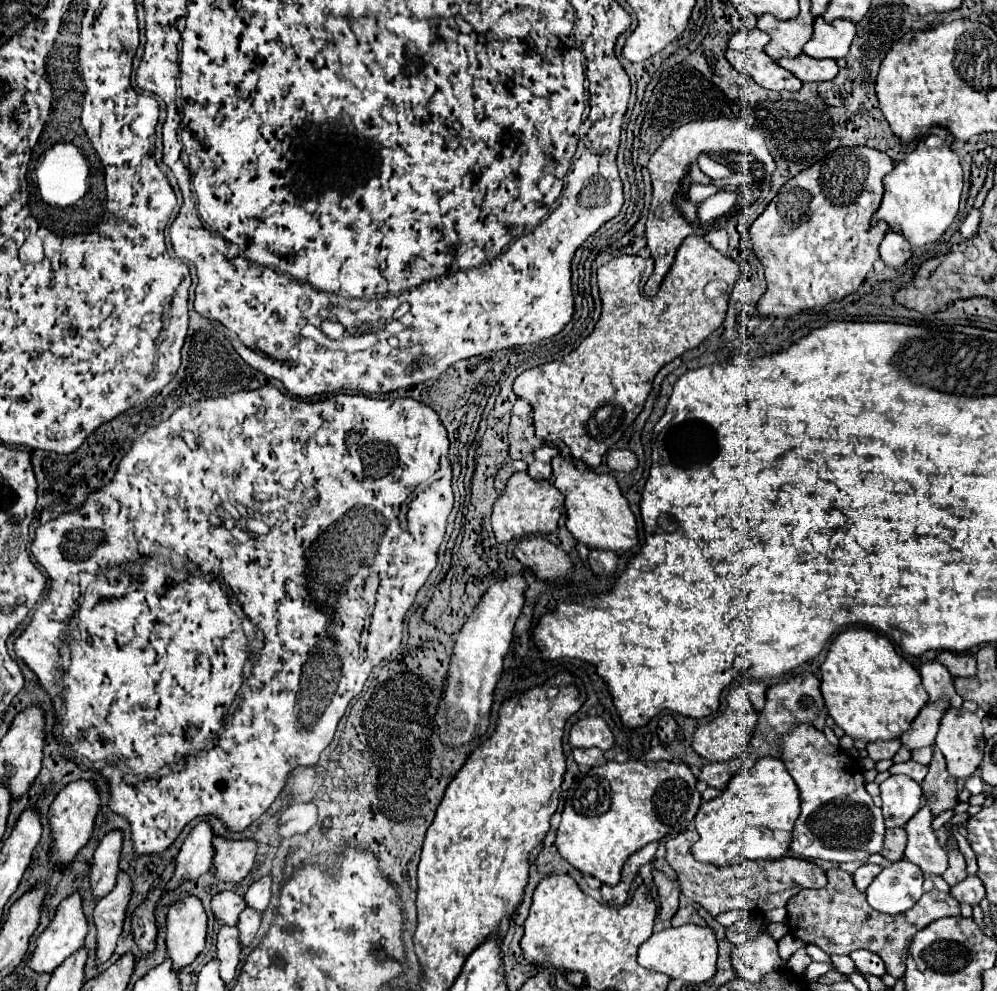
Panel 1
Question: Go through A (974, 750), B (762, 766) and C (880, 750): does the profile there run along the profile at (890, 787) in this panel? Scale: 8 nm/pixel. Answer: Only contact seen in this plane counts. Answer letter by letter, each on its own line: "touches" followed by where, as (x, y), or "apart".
A: apart
B: apart
C: apart

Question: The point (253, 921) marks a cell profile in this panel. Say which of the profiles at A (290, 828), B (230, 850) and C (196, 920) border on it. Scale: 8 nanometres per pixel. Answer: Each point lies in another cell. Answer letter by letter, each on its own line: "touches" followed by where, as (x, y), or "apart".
A: apart
B: apart
C: apart

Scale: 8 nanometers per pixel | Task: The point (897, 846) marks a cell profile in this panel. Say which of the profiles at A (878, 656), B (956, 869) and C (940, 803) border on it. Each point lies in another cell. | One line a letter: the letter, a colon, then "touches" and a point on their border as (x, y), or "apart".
A: apart
B: apart
C: apart

